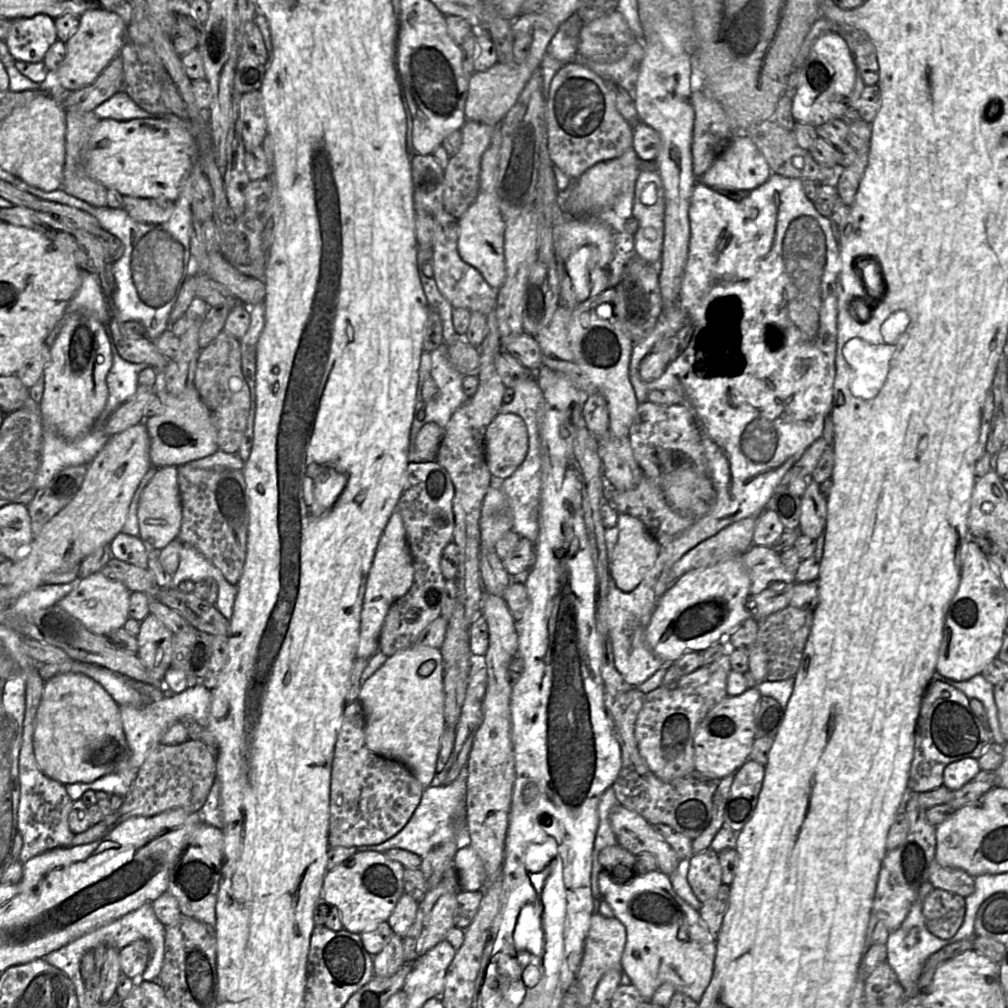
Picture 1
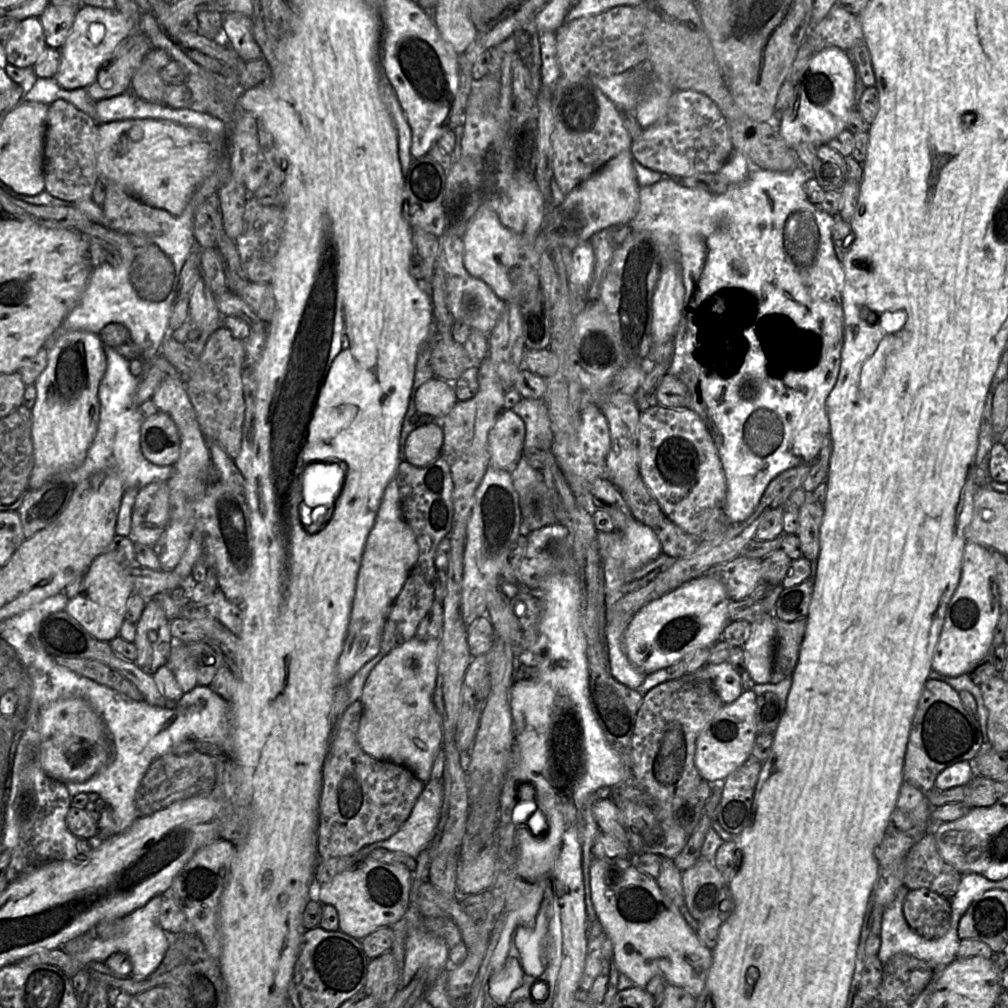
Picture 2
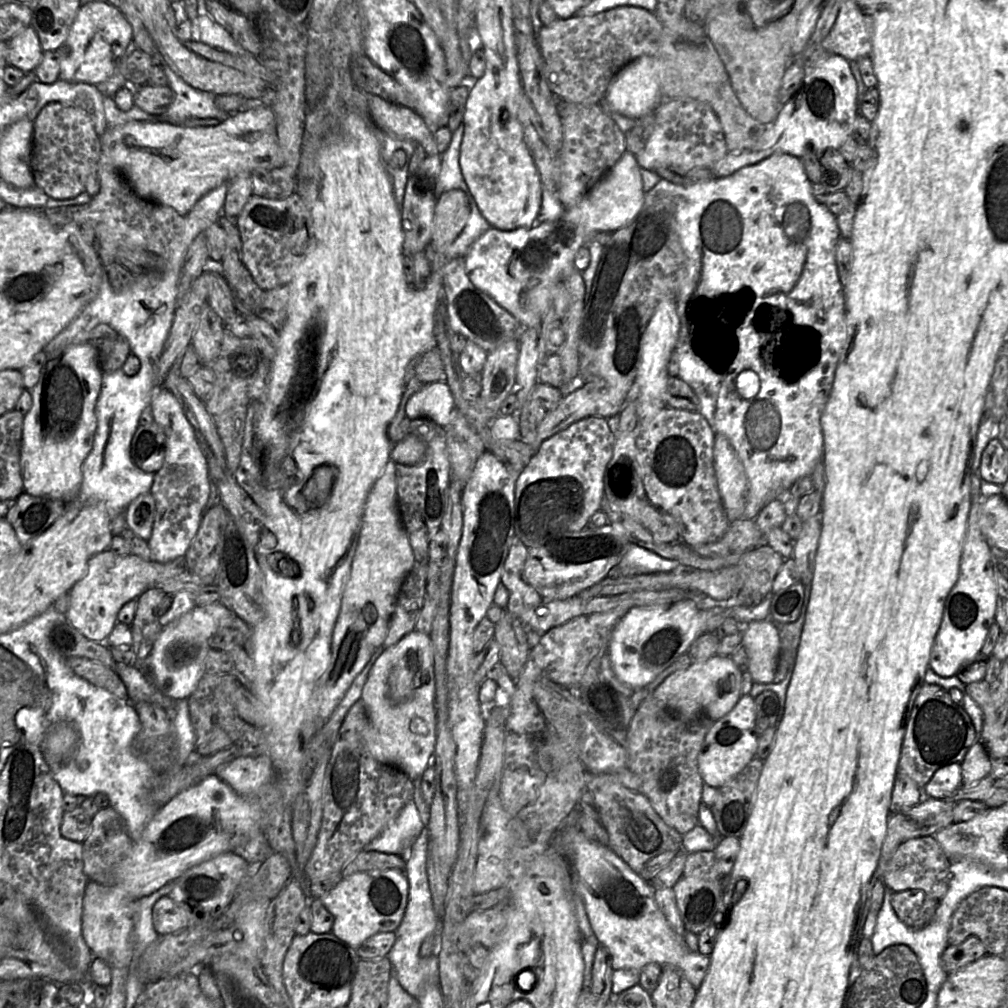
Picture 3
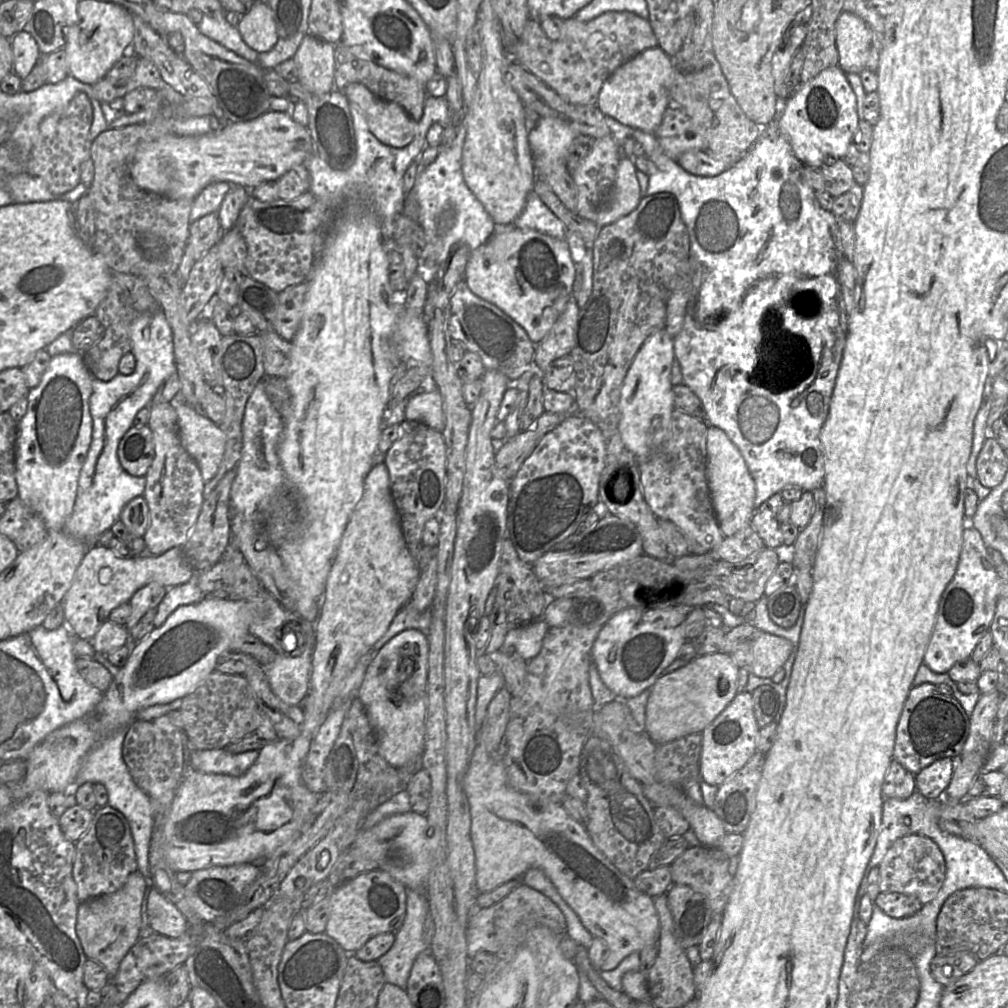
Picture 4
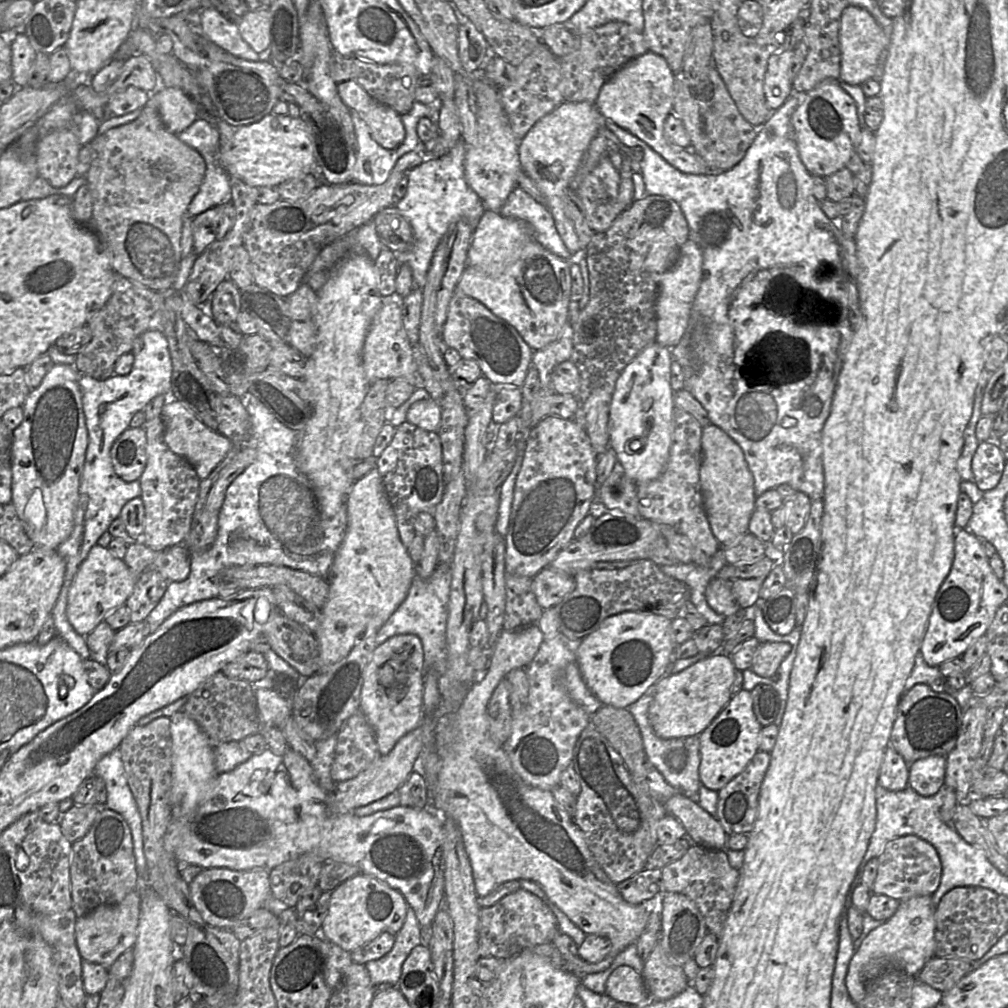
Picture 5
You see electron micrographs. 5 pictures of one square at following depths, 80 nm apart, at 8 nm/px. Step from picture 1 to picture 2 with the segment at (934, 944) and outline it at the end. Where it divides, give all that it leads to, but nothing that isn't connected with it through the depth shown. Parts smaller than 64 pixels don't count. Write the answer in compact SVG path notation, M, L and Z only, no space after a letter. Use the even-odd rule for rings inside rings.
M902 886L896 897L885 907L881 923L881 945L877 957L884 964L893 955L904 952L918 958L924 950L933 950L932 940L915 932L903 914L903 901L909 889Z

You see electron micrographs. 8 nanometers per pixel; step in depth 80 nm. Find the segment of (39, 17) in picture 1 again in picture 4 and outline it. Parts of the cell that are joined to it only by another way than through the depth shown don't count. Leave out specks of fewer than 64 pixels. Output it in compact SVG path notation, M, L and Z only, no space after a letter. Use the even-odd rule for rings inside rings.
M27 31L16 33L11 39L13 71L25 79L42 56L34 37Z

